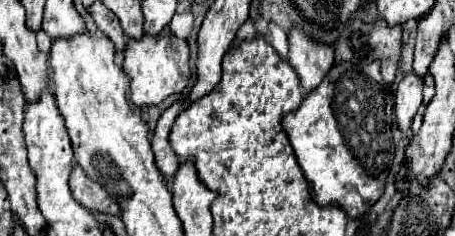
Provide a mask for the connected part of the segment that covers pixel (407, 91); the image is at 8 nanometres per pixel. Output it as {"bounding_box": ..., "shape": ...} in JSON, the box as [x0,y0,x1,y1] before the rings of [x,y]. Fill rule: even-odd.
{"bounding_box":[395,73,423,131],"shape":[[[413,73],[405,75],[399,81],[395,93],[395,119],[401,131],[407,131],[411,127],[411,121],[421,101],[423,101],[423,81]]]}

